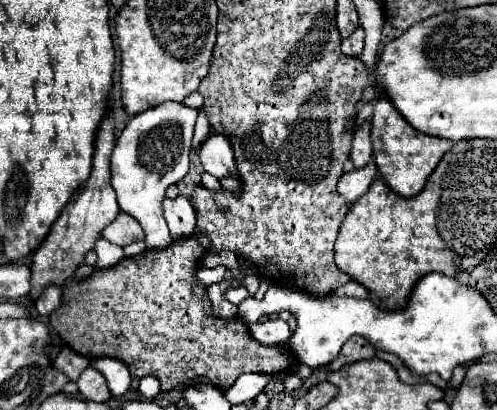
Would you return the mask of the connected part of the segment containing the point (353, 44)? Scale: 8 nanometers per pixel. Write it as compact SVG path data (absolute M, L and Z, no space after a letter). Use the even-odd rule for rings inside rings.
M357 27L357 29L351 33L351 37L347 37L347 39L341 41L341 51L343 51L345 55L359 57L361 51L363 51L363 37L365 37L363 27Z

